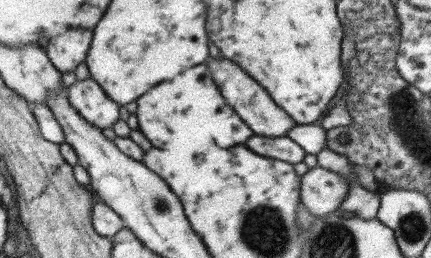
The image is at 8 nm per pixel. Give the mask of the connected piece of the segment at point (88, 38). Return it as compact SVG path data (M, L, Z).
M67 28L63 34L53 36L47 44L46 53L57 70L73 72L85 62L92 42L92 31L83 28Z

